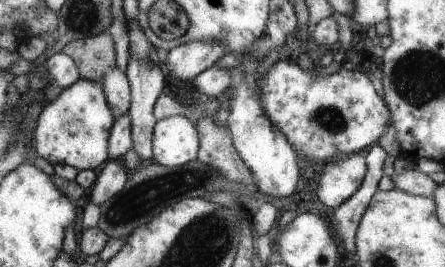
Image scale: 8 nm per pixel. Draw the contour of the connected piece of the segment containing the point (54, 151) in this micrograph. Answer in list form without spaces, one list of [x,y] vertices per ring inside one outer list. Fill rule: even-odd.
[[[85,79],[76,80],[71,86],[64,88],[56,99],[44,105],[32,132],[32,144],[38,157],[56,164],[72,166],[74,169],[92,170],[106,160],[106,138],[112,118],[107,100],[100,84]],[[72,122],[76,130],[72,132]]]

